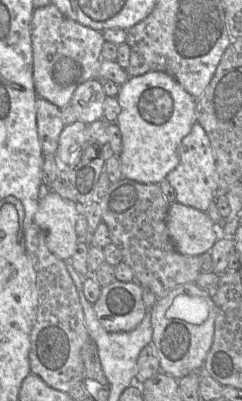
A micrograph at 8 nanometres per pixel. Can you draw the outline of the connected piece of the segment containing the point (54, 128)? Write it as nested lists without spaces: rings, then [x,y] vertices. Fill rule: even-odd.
[[[38,96],[36,99],[36,122],[42,153],[44,156],[55,155],[59,136],[65,127],[61,109]]]

